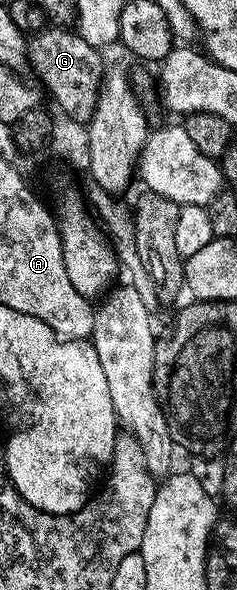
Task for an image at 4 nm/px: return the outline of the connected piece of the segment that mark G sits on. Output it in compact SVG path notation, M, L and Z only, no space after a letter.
M46 27L34 33L27 41L27 61L37 72L40 84L53 96L57 109L71 119L88 123L97 106L97 92L101 90L103 64L102 50L87 43L81 34L69 27Z

